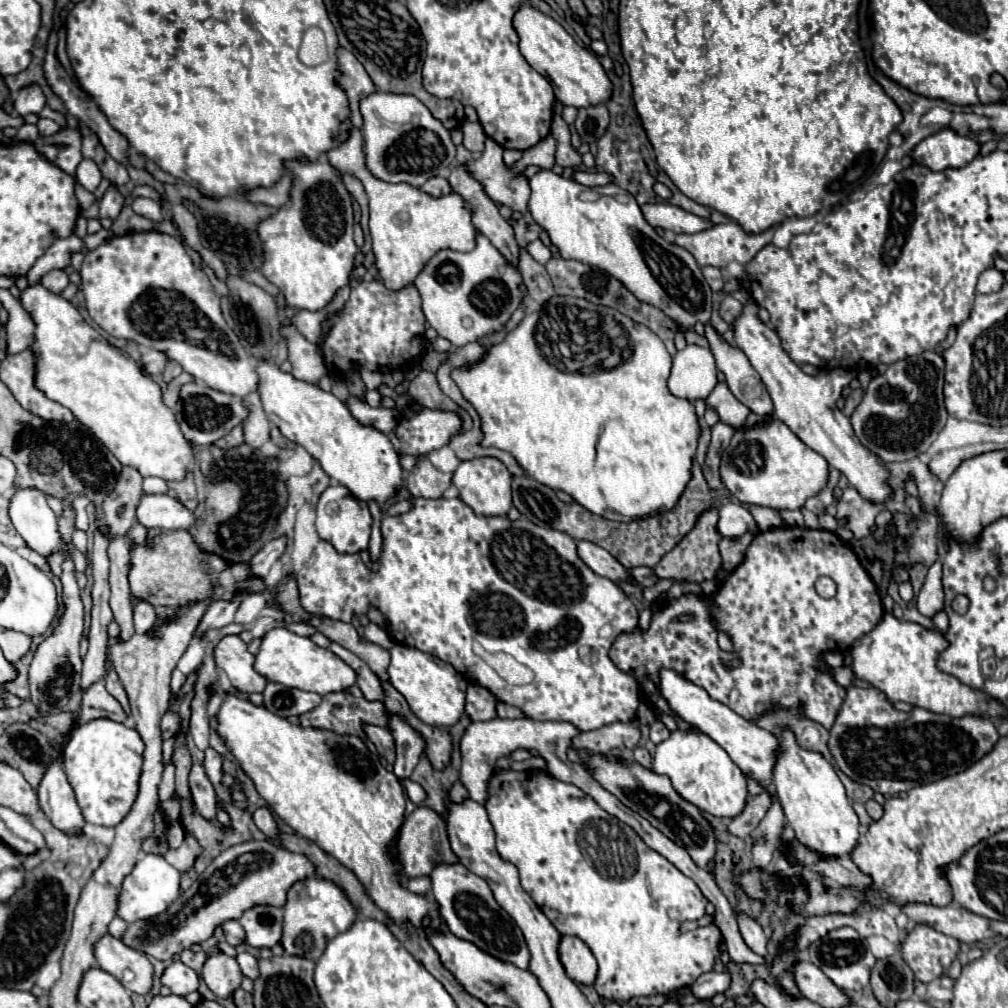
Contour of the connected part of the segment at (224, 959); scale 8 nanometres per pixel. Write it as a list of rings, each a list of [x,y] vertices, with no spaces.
[[[214,953],[204,963],[202,979],[216,997],[228,999],[240,987],[244,975],[240,973],[234,957],[228,957],[224,953]]]

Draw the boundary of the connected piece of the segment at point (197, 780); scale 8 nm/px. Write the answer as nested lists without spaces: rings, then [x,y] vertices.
[[[192,765],[190,777],[188,777],[188,787],[190,787],[190,799],[198,805],[198,811],[206,817],[212,819],[216,815],[216,791],[204,773],[202,765]]]

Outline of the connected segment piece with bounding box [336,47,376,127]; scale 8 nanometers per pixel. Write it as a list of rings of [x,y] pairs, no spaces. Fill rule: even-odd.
[[[344,47],[336,49],[338,55],[338,77],[336,77],[336,85],[342,87],[348,95],[348,105],[350,105],[350,119],[356,127],[362,127],[362,115],[358,111],[358,103],[362,97],[366,97],[368,93],[374,93],[376,87],[370,81],[370,77],[366,75],[366,71],[362,69],[362,65],[358,63],[358,59],[346,51]]]

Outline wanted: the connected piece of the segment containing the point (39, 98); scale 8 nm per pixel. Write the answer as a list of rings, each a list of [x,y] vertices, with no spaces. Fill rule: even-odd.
[[[30,85],[26,89],[22,89],[14,101],[14,109],[18,115],[28,115],[28,113],[40,113],[42,107],[46,105],[44,101],[44,93],[40,91],[38,85]]]

